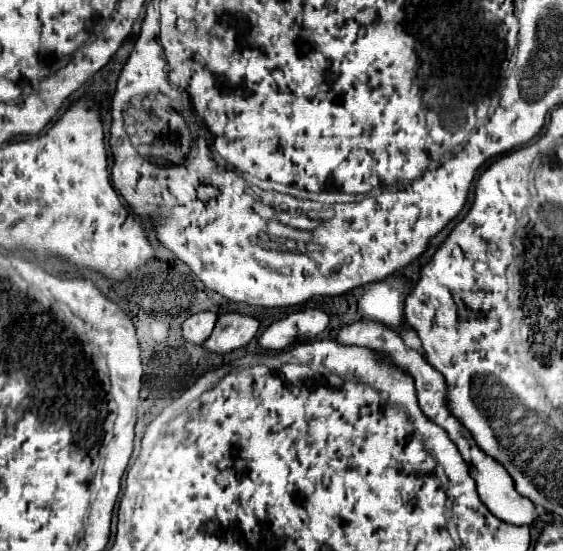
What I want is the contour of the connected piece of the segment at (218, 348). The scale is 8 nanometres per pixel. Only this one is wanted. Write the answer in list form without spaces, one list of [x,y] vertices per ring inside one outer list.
[[[238,312],[222,314],[216,322],[212,336],[204,342],[204,348],[216,354],[226,354],[230,350],[246,346],[256,332],[260,330],[260,322],[252,316],[244,316]]]

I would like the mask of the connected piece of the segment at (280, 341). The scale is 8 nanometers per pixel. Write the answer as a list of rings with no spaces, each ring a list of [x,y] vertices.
[[[308,308],[294,312],[272,326],[268,326],[260,336],[260,346],[266,350],[284,350],[298,342],[308,342],[326,330],[330,316],[320,308]]]

